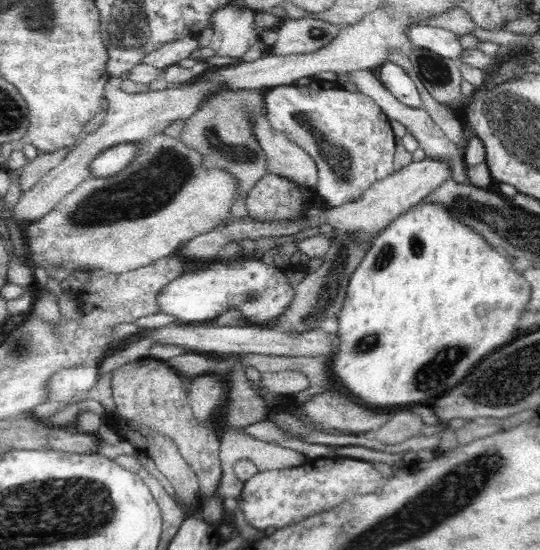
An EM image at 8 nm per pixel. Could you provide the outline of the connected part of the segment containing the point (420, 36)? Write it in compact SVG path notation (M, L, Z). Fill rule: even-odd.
M421 24L413 27L411 34L415 49L429 49L441 57L450 57L459 62L462 61L465 49L461 45L461 39L459 39L461 35L458 33L444 27L431 27L427 24Z

